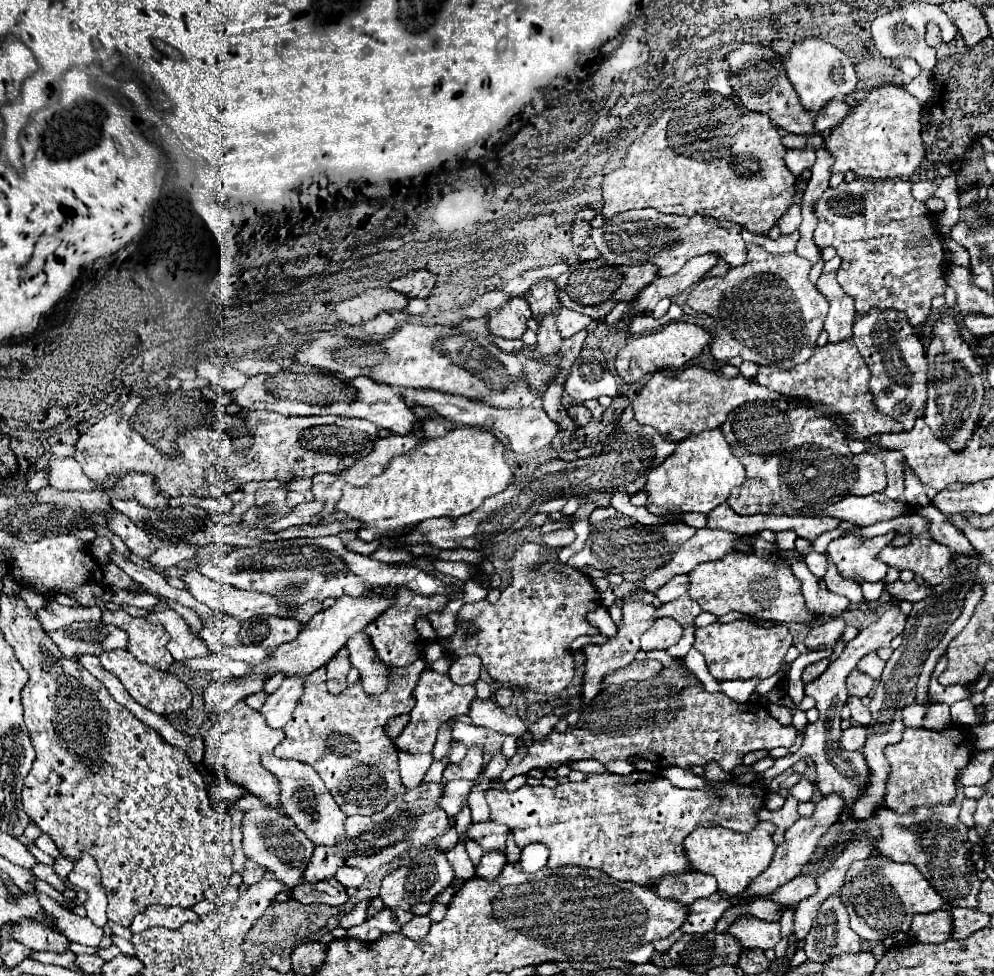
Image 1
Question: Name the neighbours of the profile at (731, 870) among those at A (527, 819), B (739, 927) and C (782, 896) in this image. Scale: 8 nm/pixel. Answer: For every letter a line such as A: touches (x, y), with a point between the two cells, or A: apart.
A: touches (712, 826)
B: apart
C: apart

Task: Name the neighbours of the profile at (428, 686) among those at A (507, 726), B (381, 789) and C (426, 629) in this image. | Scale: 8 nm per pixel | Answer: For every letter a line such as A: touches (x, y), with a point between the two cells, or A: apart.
A: touches (469, 705)
B: touches (415, 688)
C: apart

